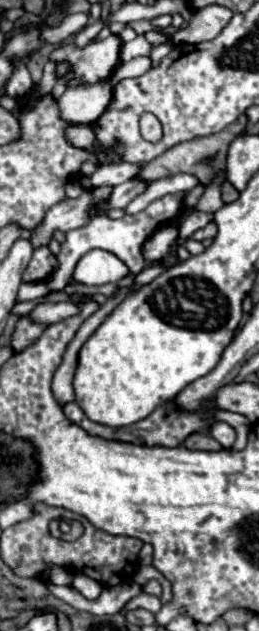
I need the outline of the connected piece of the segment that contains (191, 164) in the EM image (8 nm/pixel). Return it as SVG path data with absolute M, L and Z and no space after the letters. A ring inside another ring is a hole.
M231 123L231 129L223 129L215 135L209 135L209 137L203 137L203 139L193 139L193 141L187 141L187 143L179 143L175 147L171 147L169 151L165 151L163 155L159 155L157 159L153 159L151 163L143 165L143 169L139 171L137 179L139 181L157 181L157 179L163 179L163 177L171 177L171 175L177 175L177 173L191 173L195 175L201 183L209 183L211 177L225 167L225 155L227 155L227 149L229 149L229 143L239 135L243 133L243 125L241 123Z

